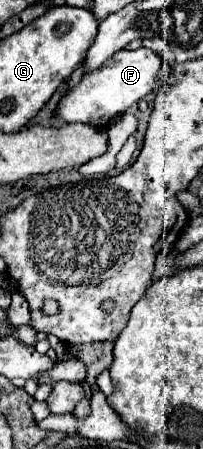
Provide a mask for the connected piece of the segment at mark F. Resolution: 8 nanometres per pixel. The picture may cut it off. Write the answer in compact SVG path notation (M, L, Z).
M151 49L119 51L101 69L91 75L83 75L77 87L73 87L57 105L57 115L67 123L85 123L107 129L115 117L123 115L129 107L139 103L159 85L159 75L163 71L163 57Z

